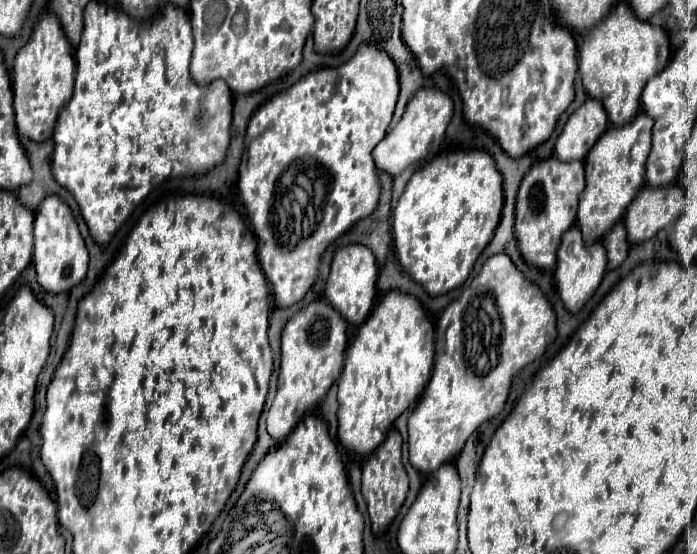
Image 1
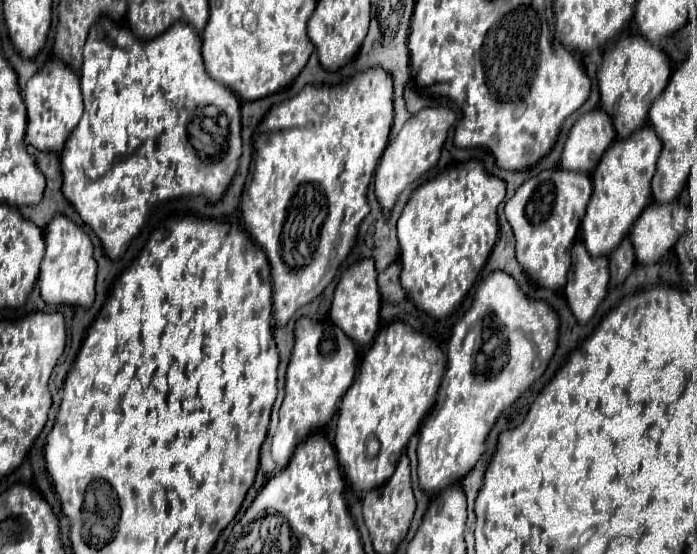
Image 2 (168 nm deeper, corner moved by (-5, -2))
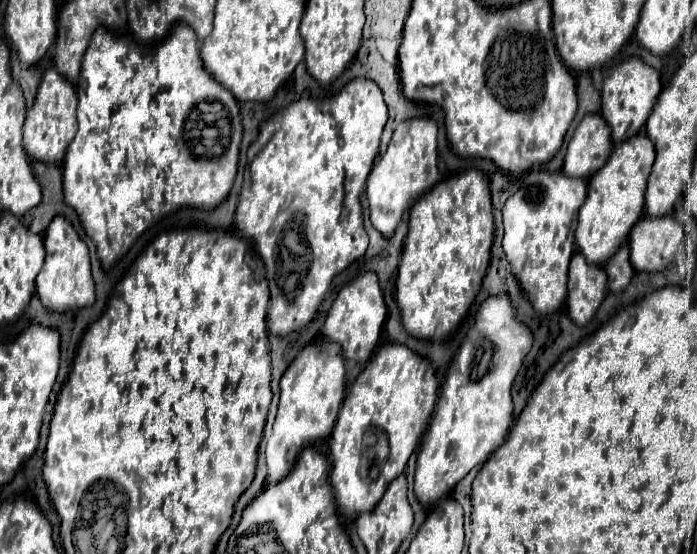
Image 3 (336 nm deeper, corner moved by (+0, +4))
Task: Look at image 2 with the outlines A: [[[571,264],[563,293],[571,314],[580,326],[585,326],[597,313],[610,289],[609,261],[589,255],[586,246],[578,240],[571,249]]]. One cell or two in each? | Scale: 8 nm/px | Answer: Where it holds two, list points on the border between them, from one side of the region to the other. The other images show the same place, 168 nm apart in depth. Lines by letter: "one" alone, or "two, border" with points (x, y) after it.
A: one

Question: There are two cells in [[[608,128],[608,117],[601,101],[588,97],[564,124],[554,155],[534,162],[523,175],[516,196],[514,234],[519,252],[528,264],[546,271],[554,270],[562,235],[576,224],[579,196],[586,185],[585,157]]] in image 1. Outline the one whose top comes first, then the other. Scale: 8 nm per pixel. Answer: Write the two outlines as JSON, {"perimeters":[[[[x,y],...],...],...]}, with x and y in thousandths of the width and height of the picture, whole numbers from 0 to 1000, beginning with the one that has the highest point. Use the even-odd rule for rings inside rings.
{"perimeters":[[[[844,175],[809,224],[793,282],[803,291],[838,292],[857,249],[872,231],[872,211],[862,182]]],[[[788,287],[766,292],[743,334],[737,422],[753,473],[783,489],[798,480],[806,424],[826,404],[831,354],[839,341],[838,292]]]]}

